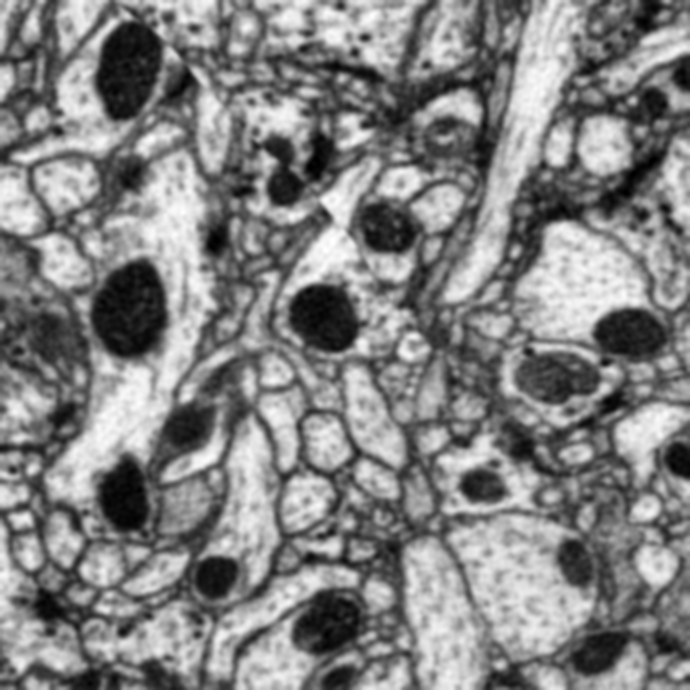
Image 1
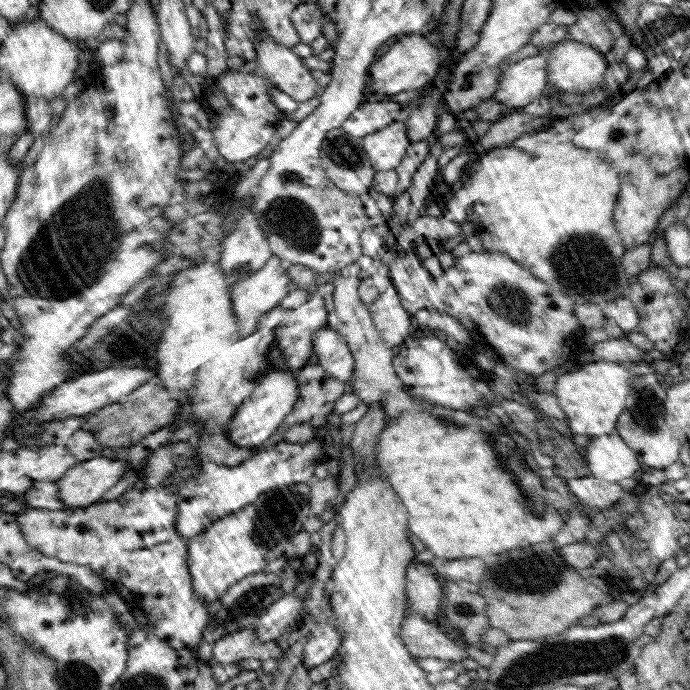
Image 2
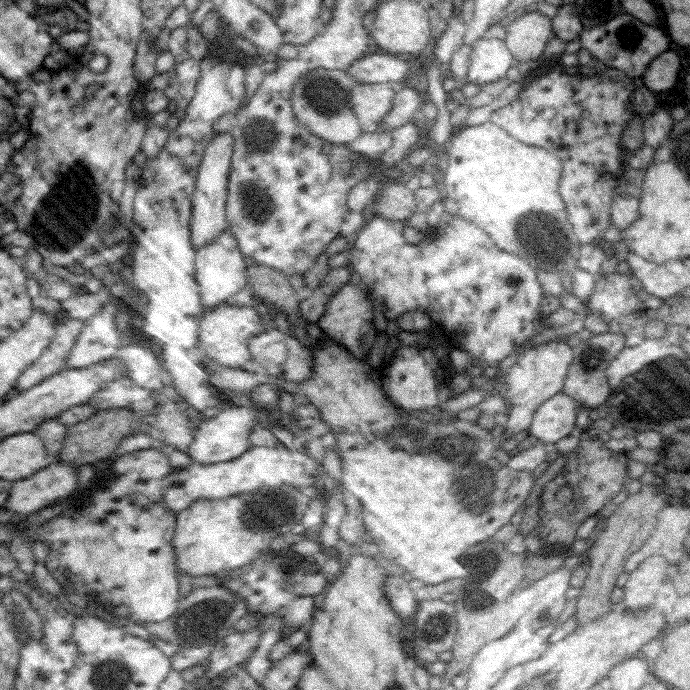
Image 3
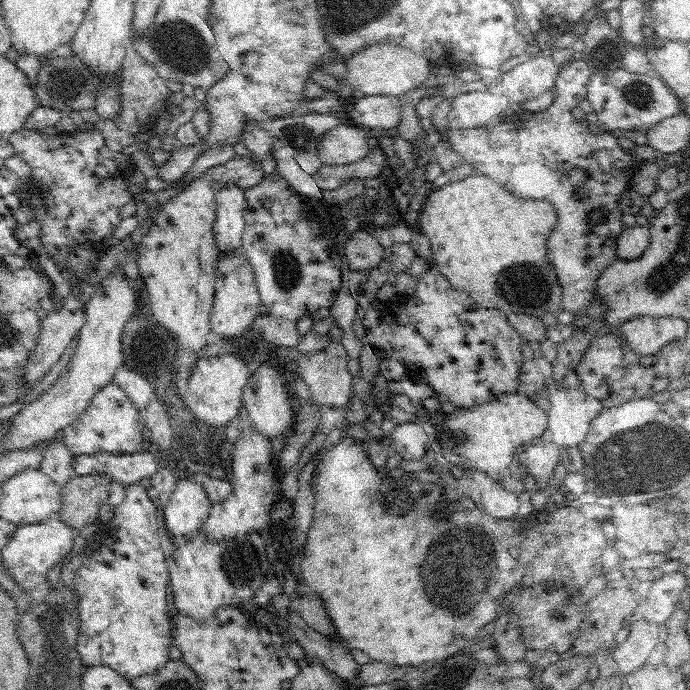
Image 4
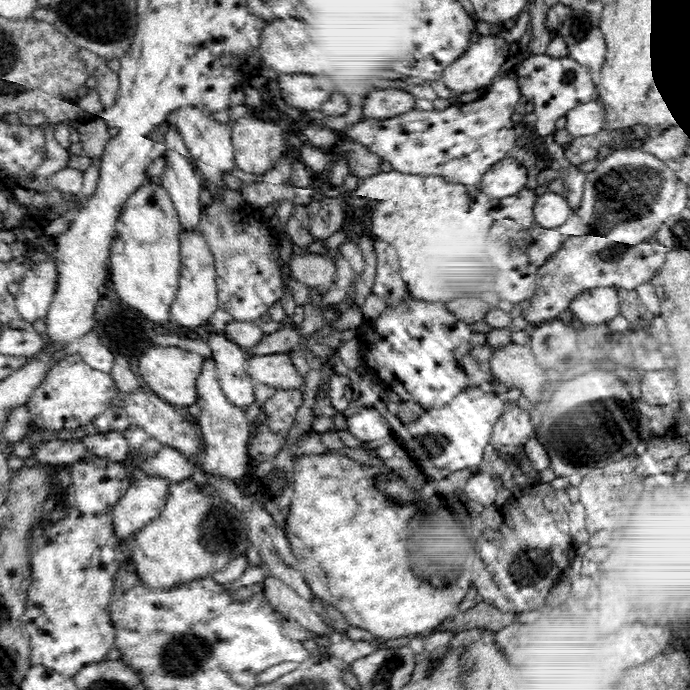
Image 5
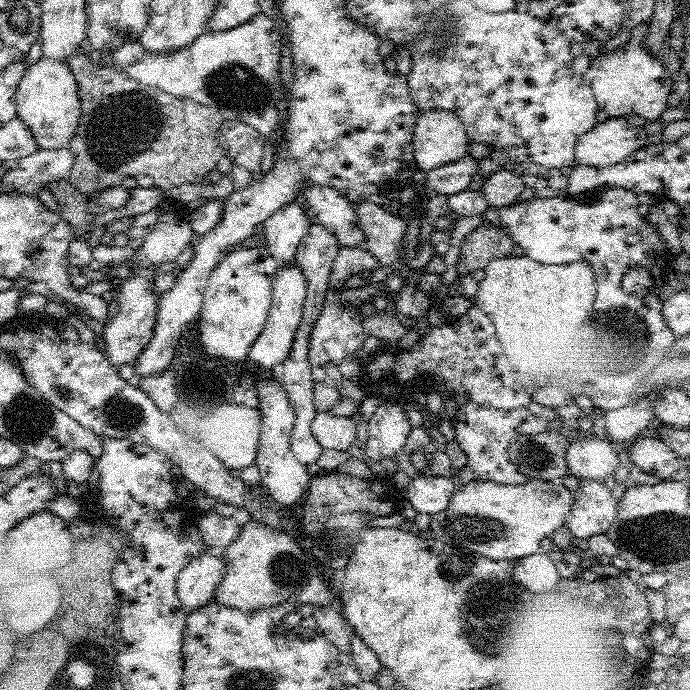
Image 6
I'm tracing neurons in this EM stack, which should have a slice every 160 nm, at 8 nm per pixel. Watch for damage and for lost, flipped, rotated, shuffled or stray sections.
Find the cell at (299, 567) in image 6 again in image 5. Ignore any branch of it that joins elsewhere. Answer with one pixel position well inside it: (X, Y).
(197, 534)

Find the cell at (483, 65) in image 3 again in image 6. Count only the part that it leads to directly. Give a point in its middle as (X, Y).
(502, 188)

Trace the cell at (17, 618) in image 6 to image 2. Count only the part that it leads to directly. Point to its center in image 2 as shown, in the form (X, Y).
(84, 486)

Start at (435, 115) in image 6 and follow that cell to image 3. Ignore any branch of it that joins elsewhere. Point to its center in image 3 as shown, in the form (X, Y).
(405, 26)

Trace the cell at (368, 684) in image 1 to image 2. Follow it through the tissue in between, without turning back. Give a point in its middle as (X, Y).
(271, 625)

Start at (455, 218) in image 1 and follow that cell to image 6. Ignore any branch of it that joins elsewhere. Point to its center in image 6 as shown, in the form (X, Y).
(384, 232)

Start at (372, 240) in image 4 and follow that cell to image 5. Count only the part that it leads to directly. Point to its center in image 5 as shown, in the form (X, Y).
(316, 271)

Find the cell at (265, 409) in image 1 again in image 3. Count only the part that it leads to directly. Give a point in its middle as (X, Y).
(221, 274)

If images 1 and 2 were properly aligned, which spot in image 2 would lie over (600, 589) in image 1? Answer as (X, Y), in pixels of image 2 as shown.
(552, 510)

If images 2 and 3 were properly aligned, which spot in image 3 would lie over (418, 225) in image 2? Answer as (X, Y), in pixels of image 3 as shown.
(426, 188)

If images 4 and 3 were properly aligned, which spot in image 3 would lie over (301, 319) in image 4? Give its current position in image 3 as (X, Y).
(294, 262)

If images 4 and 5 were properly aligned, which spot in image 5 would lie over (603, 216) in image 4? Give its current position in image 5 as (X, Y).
(525, 198)

